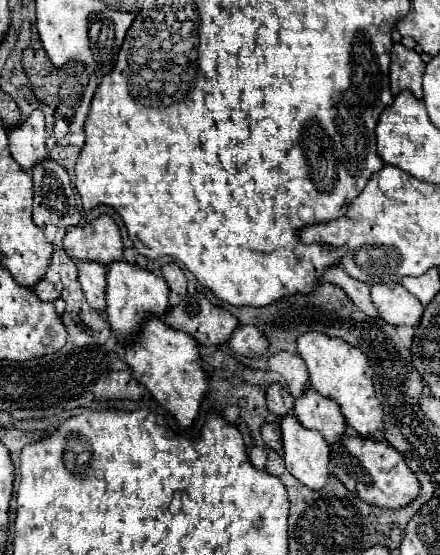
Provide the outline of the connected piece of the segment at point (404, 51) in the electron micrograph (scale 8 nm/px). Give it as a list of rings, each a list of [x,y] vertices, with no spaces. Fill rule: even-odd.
[[[402,43],[392,45],[390,61],[390,91],[392,95],[410,89],[418,99],[422,99],[422,73],[424,61],[414,49],[404,47]]]

